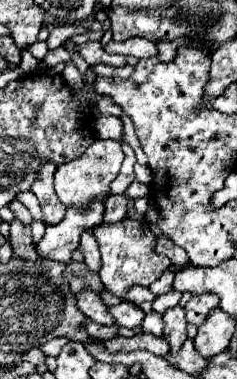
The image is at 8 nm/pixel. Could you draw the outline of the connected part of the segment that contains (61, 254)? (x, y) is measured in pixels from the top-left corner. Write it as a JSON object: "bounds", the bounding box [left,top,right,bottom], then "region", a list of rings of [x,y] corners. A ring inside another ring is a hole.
{"bounds":[37,197,105,263],"region":[[[103,197],[91,201],[87,207],[81,207],[81,209],[67,207],[65,219],[61,223],[47,225],[47,231],[37,245],[37,251],[55,261],[69,263],[71,253],[79,247],[81,233],[103,223],[103,213],[105,213]]]}

